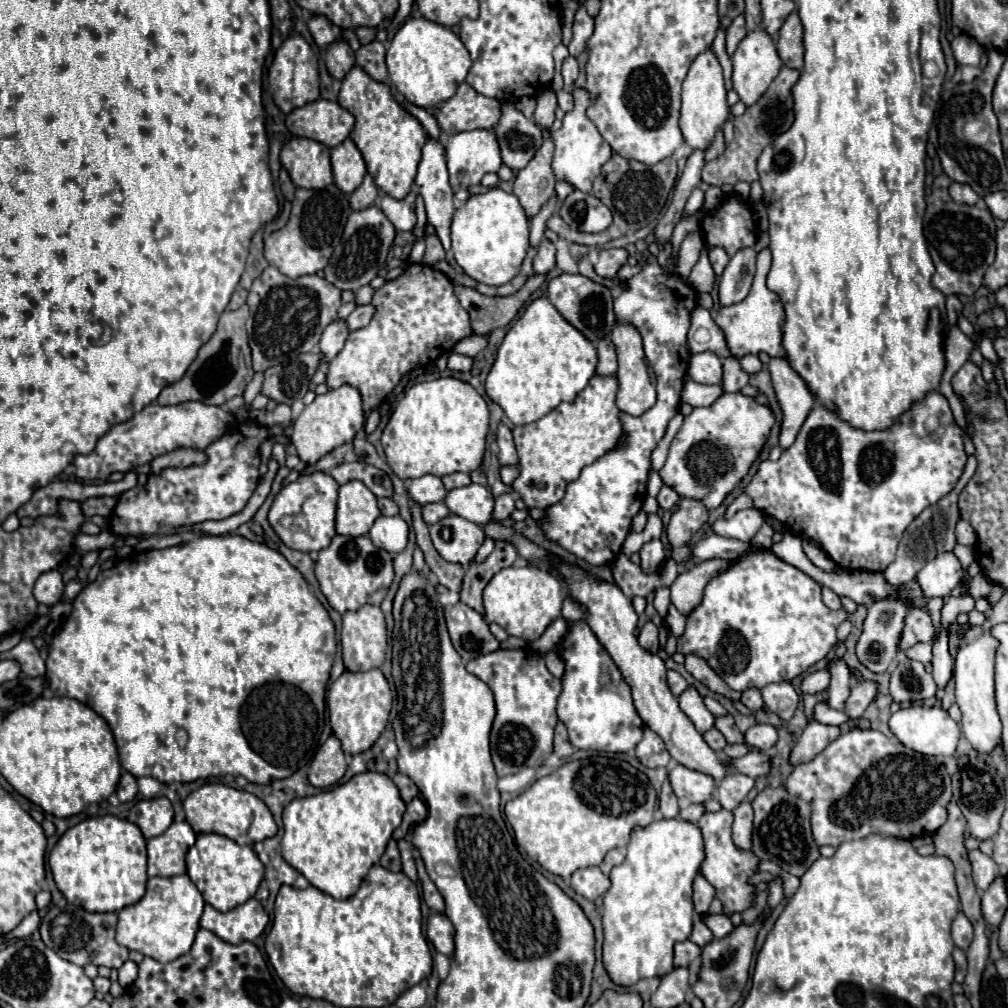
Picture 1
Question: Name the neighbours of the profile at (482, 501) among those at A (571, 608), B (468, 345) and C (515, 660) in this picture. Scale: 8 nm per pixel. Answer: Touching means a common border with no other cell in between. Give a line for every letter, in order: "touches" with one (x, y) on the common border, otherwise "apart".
A: apart
B: apart
C: apart

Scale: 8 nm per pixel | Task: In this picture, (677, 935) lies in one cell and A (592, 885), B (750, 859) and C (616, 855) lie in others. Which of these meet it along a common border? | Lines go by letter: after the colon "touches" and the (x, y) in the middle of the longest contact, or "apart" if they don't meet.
A: touches (608, 888)
B: touches (703, 847)
C: touches (618, 864)

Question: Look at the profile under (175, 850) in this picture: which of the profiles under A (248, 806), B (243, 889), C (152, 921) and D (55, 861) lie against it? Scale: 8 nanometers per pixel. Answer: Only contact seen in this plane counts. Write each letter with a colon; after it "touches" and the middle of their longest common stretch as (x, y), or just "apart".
A: touches (191, 827)
B: touches (187, 852)
C: touches (167, 876)
D: touches (146, 859)

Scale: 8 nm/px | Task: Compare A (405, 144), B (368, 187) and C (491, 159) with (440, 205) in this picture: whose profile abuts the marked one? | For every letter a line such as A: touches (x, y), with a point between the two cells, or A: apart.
A: touches (419, 162)
B: apart
C: touches (447, 167)

